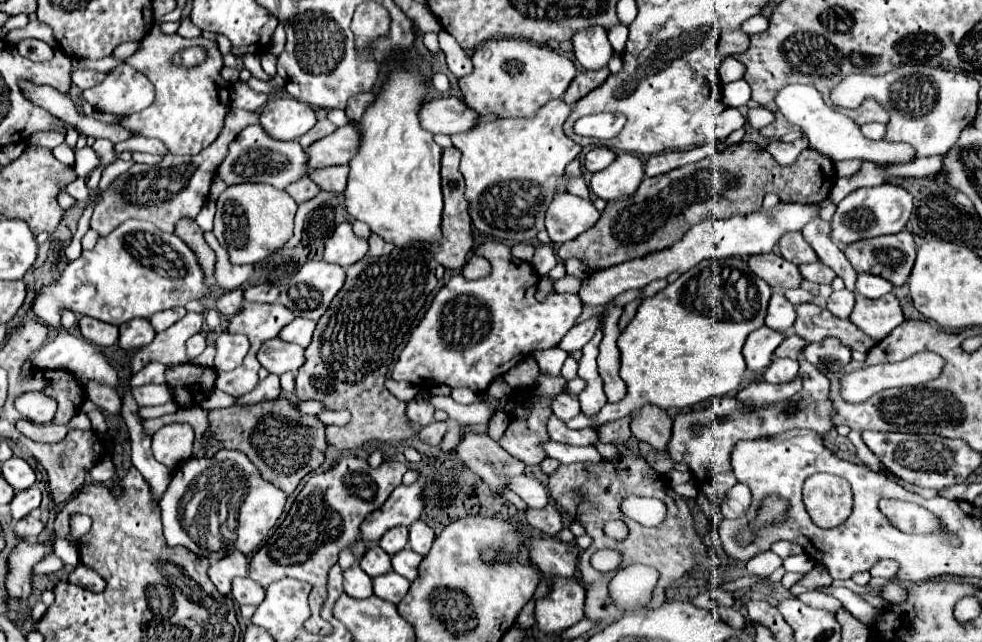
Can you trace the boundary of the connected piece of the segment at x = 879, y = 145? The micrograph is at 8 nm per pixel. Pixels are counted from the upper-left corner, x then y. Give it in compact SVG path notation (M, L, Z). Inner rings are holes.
M787 85L777 93L775 103L779 105L779 111L787 117L789 123L803 129L805 137L809 139L809 147L833 161L863 159L863 161L875 161L875 163L907 163L913 159L913 147L909 145L865 139L859 131L859 125L855 125L849 117L825 105L821 99L821 93L811 85Z

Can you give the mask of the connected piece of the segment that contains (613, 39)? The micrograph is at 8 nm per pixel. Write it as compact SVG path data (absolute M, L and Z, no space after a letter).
M625 25L609 29L609 43L611 43L611 47L615 49L617 55L623 55L625 41L627 41L627 27Z

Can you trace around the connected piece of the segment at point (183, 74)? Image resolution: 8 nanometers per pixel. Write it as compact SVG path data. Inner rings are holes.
M155 25L140 42L140 48L135 55L127 59L131 67L141 71L151 79L155 85L155 101L149 109L133 113L121 119L121 125L143 135L143 137L157 137L161 139L169 153L173 155L197 155L201 149L211 145L223 129L223 119L229 111L229 91L231 83L223 81L219 71L223 67L221 53L215 41L197 37L197 39L183 39L177 33L165 35ZM185 47L205 47L209 51L209 59L197 67L177 67L173 63L173 55Z

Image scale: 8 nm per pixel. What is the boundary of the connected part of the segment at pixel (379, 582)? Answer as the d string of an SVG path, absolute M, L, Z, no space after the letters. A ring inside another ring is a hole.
M389 571L385 575L379 575L373 579L373 593L383 599L383 601L389 601L393 605L397 605L405 593L409 591L409 581L401 575L397 575L395 571Z

